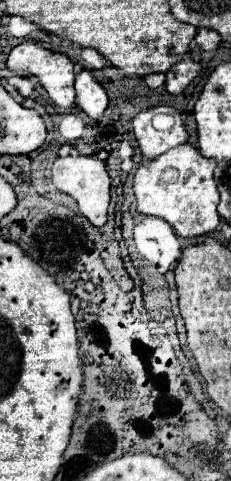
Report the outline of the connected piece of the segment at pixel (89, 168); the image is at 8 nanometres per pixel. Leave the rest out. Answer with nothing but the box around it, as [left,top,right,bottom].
[51,155,111,227]

